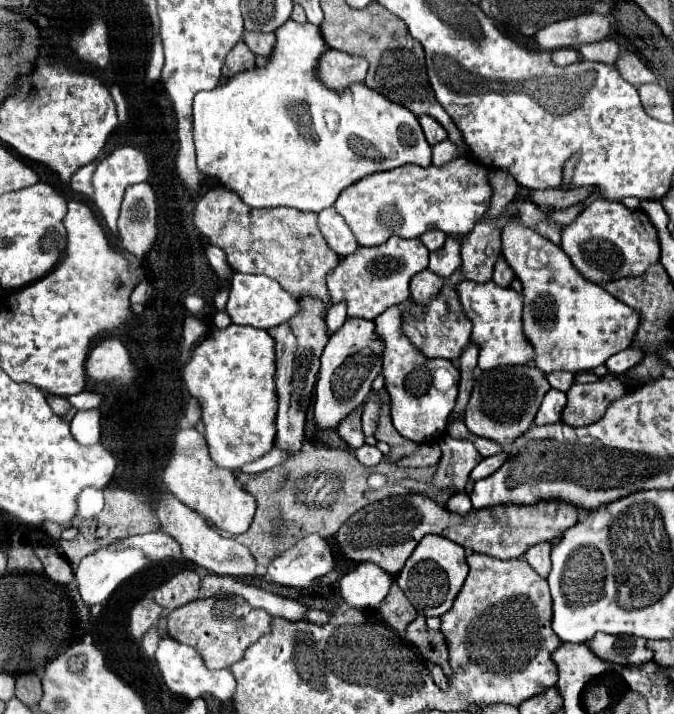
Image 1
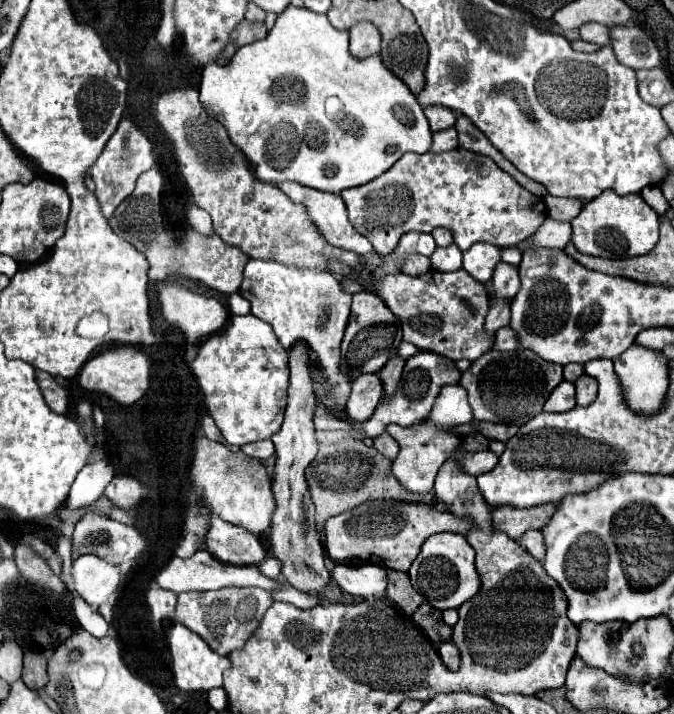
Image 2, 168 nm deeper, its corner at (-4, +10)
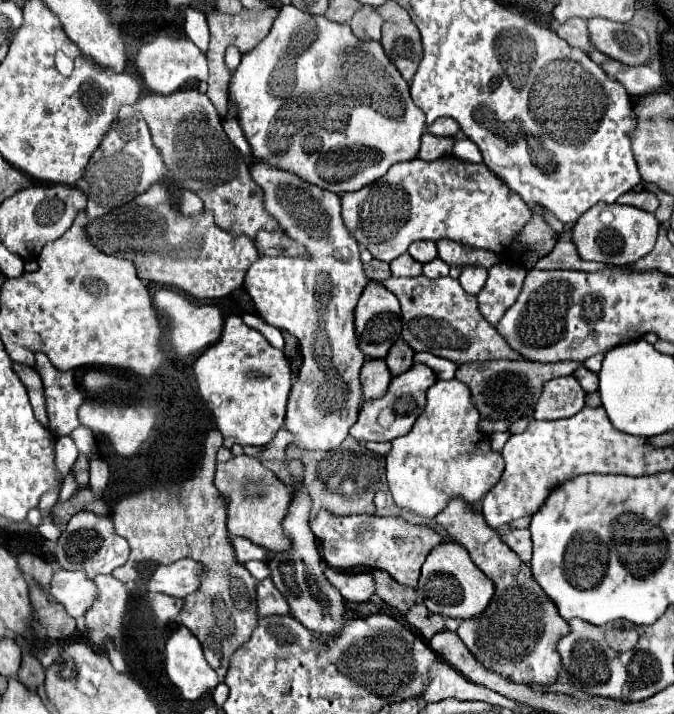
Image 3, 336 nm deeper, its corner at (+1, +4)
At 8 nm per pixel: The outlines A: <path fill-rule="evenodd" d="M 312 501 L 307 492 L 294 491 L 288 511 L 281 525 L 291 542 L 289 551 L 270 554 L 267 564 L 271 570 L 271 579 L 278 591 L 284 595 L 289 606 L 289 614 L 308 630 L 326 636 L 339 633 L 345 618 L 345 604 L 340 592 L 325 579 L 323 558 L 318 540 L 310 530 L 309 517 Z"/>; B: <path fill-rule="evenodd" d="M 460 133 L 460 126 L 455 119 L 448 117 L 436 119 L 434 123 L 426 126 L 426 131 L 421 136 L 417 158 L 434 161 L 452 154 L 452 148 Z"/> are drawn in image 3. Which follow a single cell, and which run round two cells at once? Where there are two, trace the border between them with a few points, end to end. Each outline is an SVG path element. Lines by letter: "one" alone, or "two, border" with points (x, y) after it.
A: one
B: two, border (426, 131), (440, 136), (457, 136)

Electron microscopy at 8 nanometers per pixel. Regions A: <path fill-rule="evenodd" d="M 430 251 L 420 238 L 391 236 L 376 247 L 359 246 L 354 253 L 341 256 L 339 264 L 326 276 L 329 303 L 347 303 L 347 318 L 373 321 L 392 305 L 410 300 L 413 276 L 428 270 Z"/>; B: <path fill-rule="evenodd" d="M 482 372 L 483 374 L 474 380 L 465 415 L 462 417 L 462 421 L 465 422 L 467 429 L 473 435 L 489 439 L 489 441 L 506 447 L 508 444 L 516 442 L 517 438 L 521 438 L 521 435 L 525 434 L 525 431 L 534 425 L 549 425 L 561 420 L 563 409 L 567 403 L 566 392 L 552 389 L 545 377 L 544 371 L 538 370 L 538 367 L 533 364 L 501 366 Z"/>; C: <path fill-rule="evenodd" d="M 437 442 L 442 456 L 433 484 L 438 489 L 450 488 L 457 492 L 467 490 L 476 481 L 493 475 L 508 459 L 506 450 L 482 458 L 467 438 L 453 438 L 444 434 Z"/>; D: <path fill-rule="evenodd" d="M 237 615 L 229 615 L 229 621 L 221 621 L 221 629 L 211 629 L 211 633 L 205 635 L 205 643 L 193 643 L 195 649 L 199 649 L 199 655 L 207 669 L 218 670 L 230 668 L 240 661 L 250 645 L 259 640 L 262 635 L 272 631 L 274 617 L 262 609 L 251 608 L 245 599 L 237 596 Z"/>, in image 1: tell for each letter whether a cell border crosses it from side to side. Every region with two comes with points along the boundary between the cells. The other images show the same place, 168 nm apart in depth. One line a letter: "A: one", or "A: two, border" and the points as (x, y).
A: one
B: two, border (551, 388), (543, 395), (539, 403), (534, 414), (534, 424)
C: two, border (482, 458), (470, 471), (467, 480), (468, 486)
D: one

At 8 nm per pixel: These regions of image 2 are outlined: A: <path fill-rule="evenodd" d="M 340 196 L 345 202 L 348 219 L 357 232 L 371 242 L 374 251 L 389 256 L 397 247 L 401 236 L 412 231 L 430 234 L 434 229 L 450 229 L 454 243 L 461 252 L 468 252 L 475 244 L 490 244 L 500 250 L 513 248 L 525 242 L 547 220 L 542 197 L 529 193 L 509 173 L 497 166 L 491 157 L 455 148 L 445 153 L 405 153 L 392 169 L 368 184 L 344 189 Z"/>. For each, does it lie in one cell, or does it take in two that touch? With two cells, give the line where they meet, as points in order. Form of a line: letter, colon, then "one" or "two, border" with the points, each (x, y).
A: one

